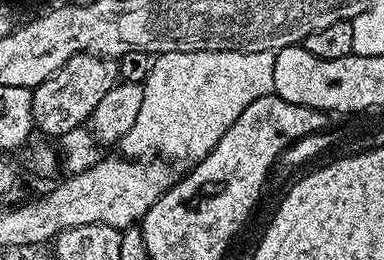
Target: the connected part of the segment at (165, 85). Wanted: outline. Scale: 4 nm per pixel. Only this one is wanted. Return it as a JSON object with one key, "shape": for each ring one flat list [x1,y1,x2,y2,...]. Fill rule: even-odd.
{"shape":[[193,51,192,53,168,53,155,58,146,82,142,84,144,101,136,123,121,139,123,156,141,160,143,157,163,157,199,160,206,156,220,141,220,137,248,109,253,99,271,94,274,82,274,55,270,53,244,53,243,51]]}

